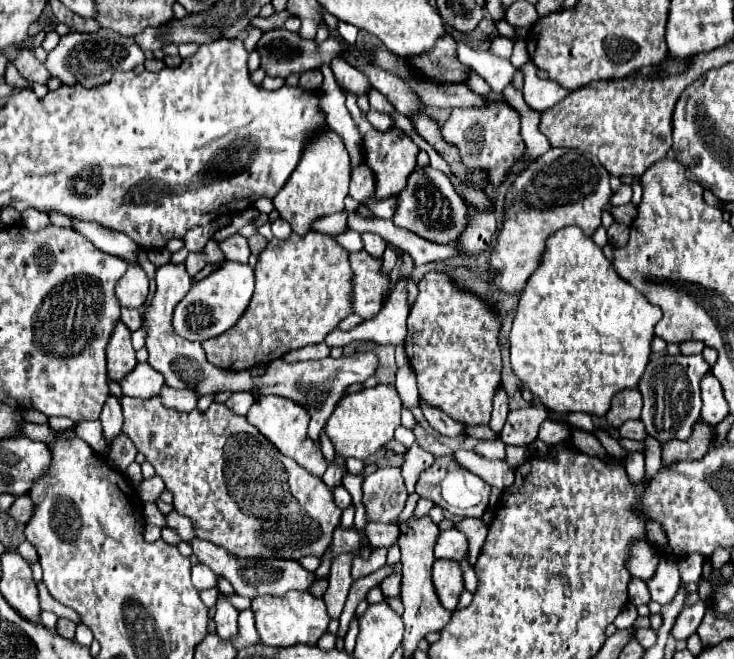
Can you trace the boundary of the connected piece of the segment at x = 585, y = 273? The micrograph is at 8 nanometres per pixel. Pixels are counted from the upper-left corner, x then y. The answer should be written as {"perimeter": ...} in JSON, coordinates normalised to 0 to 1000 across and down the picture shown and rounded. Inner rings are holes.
{"perimeter":[[[770,344],[748,363],[743,393],[729,417],[710,442],[707,469],[693,508],[696,557],[713,584],[756,627],[802,627],[827,630],[832,605],[841,593],[865,590],[884,551],[892,493],[901,484],[901,469],[890,466],[860,429],[851,429],[824,393],[822,381],[786,344]]]}

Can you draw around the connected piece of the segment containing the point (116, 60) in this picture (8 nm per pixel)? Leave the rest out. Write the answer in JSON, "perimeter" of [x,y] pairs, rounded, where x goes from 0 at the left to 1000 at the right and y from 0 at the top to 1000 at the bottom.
{"perimeter":[[[138,44],[129,50],[105,50],[105,47],[91,50],[89,56],[83,56],[80,68],[72,77],[67,77],[61,99],[69,114],[83,120],[83,126],[94,126],[94,129],[108,126],[121,135],[121,132],[138,132],[149,126],[154,111],[178,108],[195,93],[198,93],[198,83],[192,71],[187,68],[184,56],[170,56],[157,47]]]}

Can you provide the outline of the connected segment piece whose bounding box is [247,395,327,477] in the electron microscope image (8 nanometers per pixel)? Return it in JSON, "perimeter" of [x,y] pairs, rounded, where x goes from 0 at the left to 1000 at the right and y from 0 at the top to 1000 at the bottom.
{"perimeter":[[[366,599],[366,602],[353,602],[347,605],[345,618],[337,627],[337,639],[353,651],[356,660],[361,660],[386,690],[402,697],[410,709],[416,709],[421,718],[437,724],[446,712],[446,700],[437,687],[435,669],[421,666],[418,660],[418,645],[421,645],[421,627],[413,618],[405,618],[405,612],[399,612],[396,605],[383,605],[377,599]]]}

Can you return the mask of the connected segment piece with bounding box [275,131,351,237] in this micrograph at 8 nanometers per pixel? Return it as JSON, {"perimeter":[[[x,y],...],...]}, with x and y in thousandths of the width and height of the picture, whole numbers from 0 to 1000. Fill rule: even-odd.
{"perimeter":[[[448,199],[448,205],[437,205],[437,211],[426,211],[421,223],[416,223],[416,235],[405,250],[405,259],[394,269],[394,278],[377,293],[375,317],[383,332],[388,332],[405,357],[416,357],[424,351],[424,341],[451,323],[467,320],[467,302],[475,290],[475,235],[465,208]]]}

